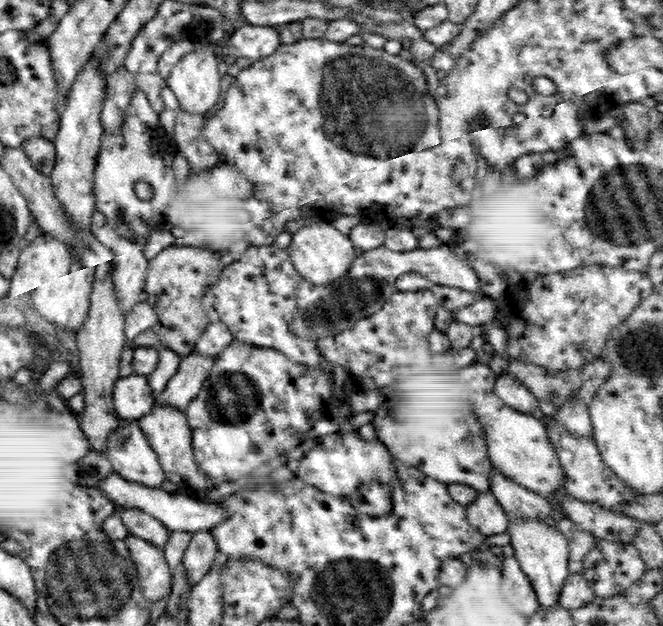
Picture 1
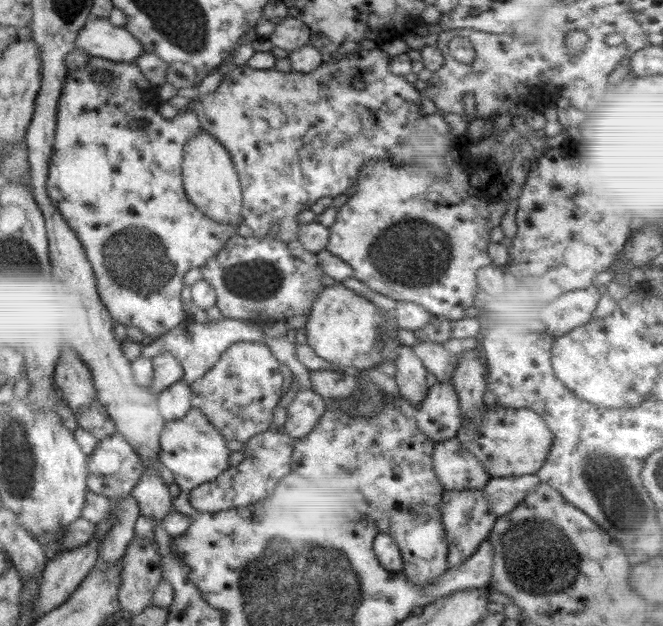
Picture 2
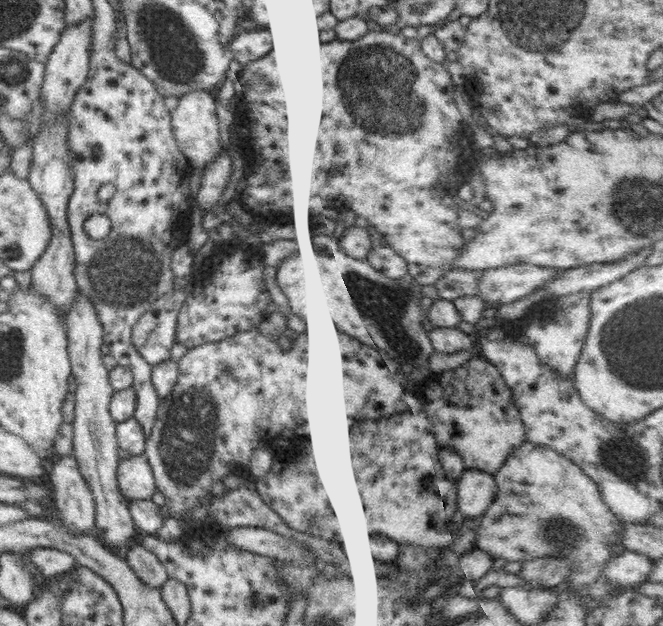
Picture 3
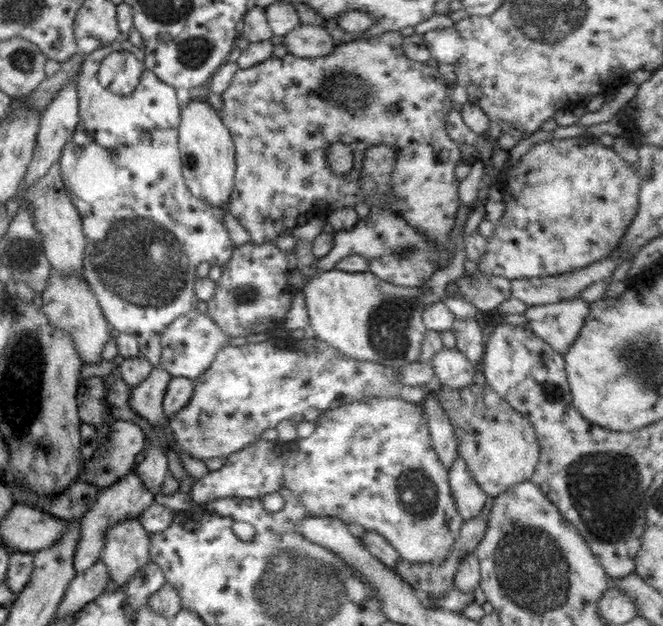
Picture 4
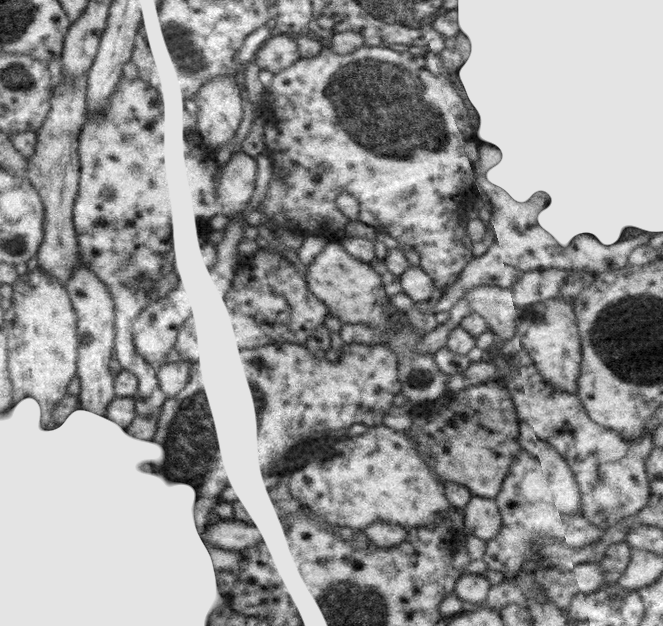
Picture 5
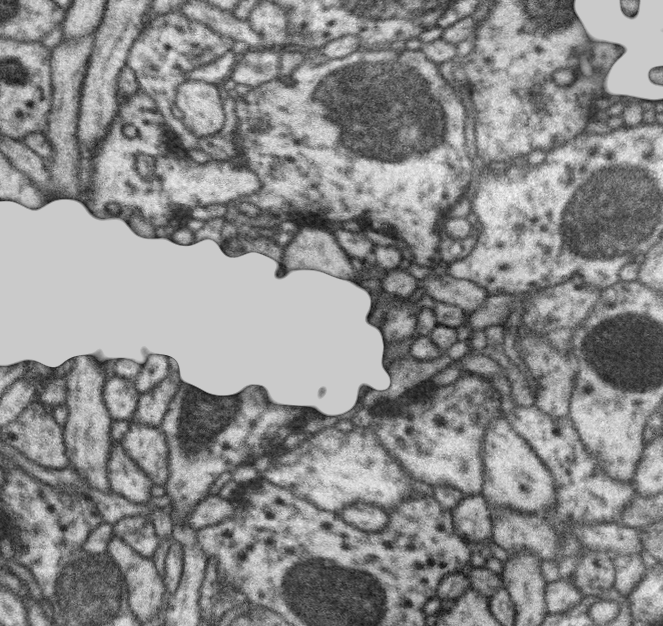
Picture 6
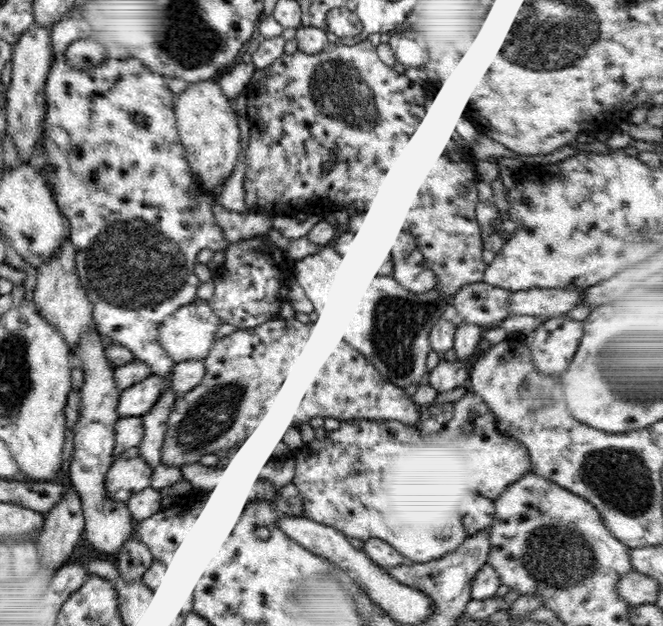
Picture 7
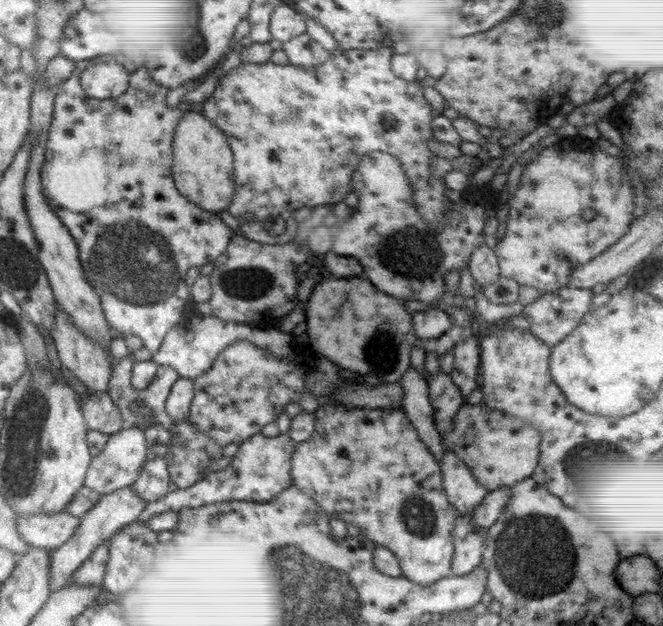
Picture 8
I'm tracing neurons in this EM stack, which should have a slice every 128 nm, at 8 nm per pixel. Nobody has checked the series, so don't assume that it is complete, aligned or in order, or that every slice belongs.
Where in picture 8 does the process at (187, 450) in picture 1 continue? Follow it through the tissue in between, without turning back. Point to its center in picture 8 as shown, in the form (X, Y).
(118, 510)

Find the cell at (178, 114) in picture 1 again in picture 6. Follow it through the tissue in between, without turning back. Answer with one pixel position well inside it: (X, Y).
(219, 146)

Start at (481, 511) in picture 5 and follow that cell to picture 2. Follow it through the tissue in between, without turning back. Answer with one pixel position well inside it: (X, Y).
(458, 470)

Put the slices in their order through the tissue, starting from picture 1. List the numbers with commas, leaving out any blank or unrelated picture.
1, 6, 5, 3, 7, 4, 8, 2

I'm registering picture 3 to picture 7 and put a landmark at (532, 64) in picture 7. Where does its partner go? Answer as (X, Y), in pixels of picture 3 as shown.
(529, 46)

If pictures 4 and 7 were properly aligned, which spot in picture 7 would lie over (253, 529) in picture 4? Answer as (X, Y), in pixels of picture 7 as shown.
(268, 532)

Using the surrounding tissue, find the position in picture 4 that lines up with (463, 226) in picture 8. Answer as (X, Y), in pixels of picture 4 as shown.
(458, 222)

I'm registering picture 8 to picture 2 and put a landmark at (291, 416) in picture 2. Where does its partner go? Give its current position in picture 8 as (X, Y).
(290, 420)

